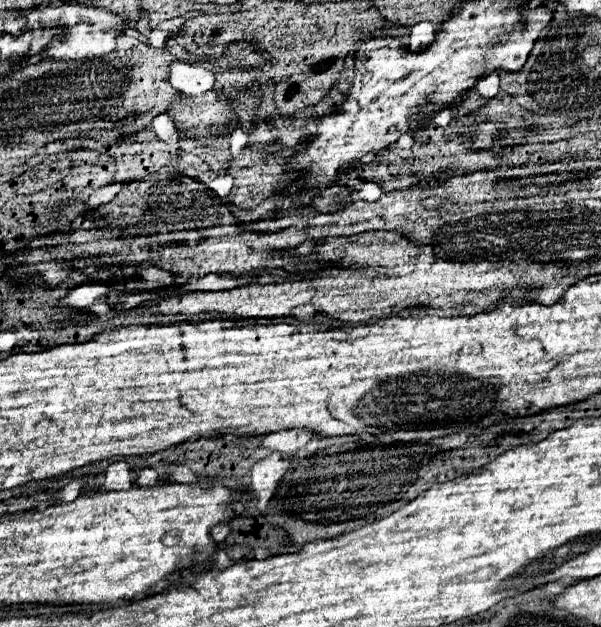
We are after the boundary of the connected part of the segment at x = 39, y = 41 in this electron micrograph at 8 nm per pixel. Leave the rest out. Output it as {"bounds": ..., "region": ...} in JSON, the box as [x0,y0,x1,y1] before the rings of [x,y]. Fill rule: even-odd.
{"bounds":[29,28,53,56],"region":[[[35,28],[33,30],[33,46],[31,46],[31,52],[29,52],[29,56],[33,56],[33,54],[39,54],[47,44],[49,44],[49,40],[53,38],[53,30],[51,28]]]}

